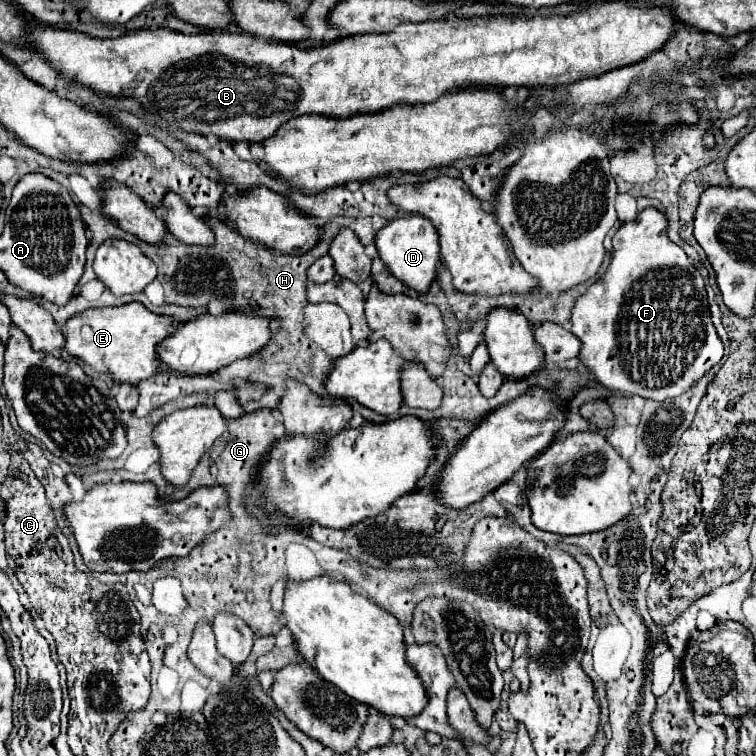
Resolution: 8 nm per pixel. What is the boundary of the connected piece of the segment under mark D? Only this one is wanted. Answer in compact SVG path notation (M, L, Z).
M409 214L403 218L391 220L383 230L377 232L375 246L379 250L381 260L389 268L389 272L397 280L401 280L407 288L413 288L417 292L427 292L431 288L441 254L439 254L439 236L427 218L423 218L419 214L415 214L415 216Z

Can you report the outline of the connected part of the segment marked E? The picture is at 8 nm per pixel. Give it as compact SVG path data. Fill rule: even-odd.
M131 302L113 308L85 310L71 316L63 326L65 350L89 364L97 372L109 374L115 382L137 384L159 372L159 358L155 356L155 346L159 340L167 338L177 326L169 316L157 316L149 312L141 302Z

